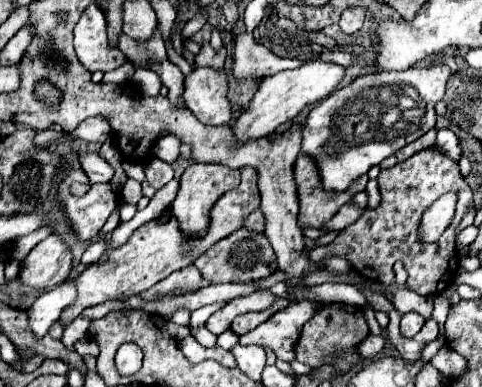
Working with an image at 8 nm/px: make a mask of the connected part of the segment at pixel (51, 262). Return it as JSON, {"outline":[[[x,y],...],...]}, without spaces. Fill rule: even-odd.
{"outline":[[[58,235],[40,241],[24,259],[18,279],[40,293],[64,283],[72,269],[72,253]]]}

